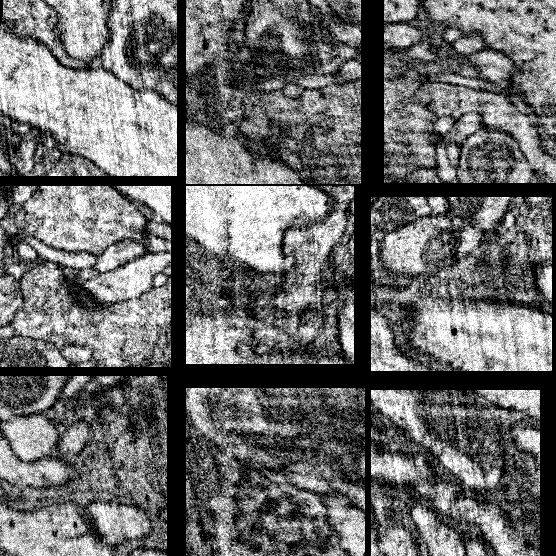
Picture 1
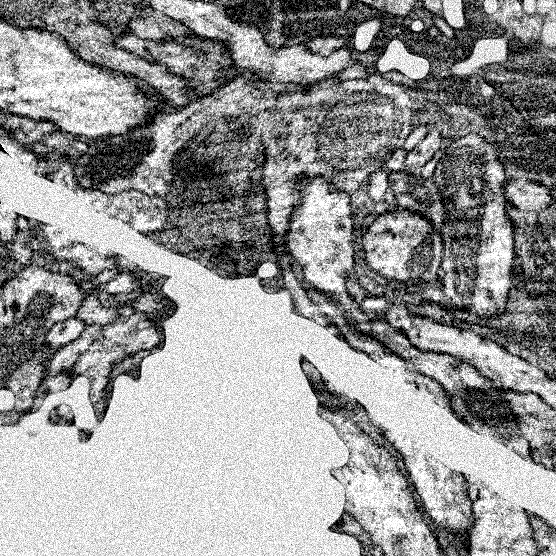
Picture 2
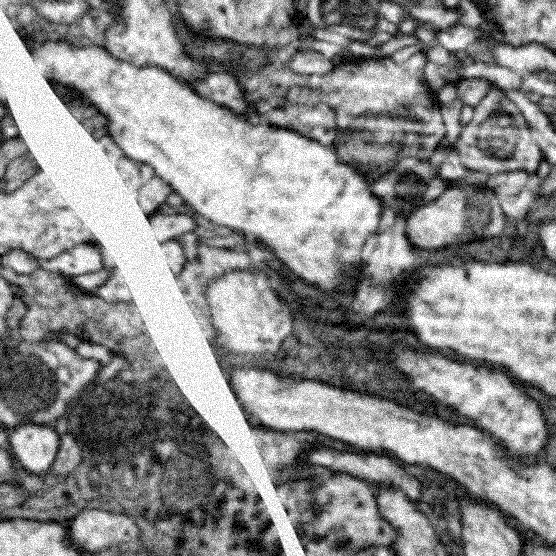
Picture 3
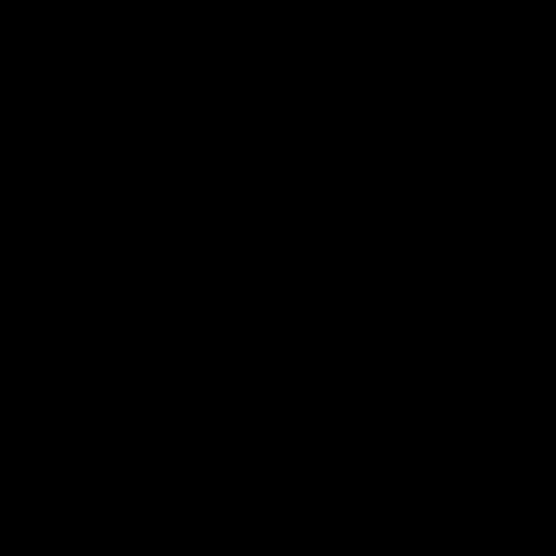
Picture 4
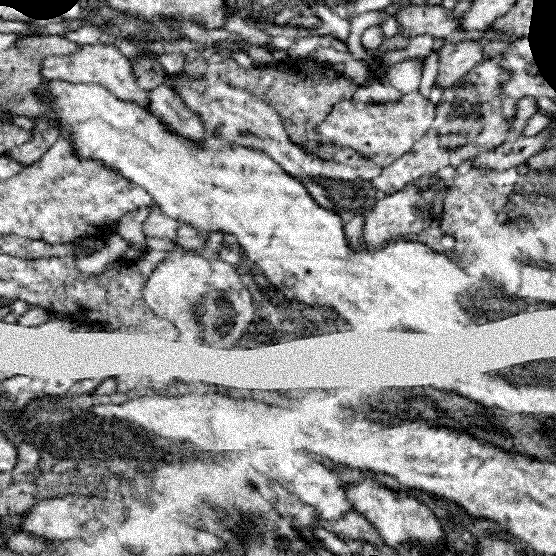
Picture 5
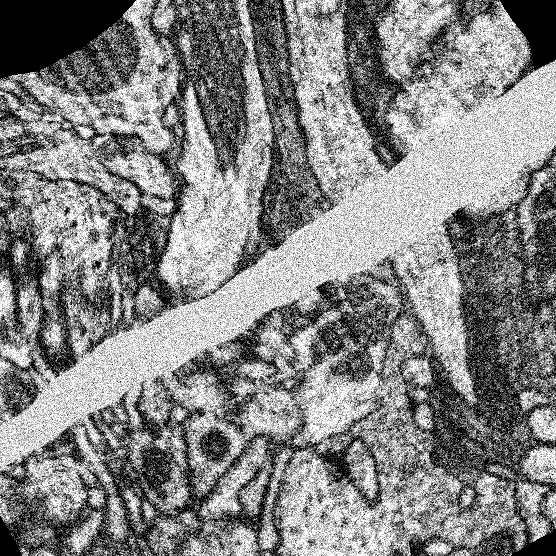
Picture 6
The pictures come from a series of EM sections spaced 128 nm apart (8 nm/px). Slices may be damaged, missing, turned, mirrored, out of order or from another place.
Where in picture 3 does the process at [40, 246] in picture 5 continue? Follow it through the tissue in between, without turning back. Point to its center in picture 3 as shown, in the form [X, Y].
[22, 263]

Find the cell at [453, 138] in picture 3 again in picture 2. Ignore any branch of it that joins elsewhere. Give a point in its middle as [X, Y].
[419, 195]

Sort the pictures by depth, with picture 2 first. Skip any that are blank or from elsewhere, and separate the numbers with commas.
2, 1, 3, 5, 6

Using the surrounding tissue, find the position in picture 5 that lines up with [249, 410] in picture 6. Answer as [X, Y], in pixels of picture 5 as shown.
[197, 190]

